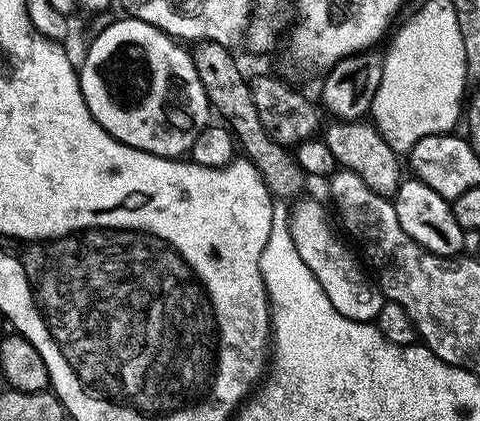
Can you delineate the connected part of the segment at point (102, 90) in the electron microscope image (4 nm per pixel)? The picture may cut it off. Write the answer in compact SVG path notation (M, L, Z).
M124 16L122 20L112 20L110 27L101 31L101 35L97 35L97 39L86 46L84 53L87 54L83 57L83 65L81 61L77 69L83 100L93 119L97 119L101 127L105 127L109 137L137 151L158 157L182 158L190 154L193 139L197 139L199 132L213 117L213 110L191 61L191 53L176 38L167 36L149 23L129 16Z

